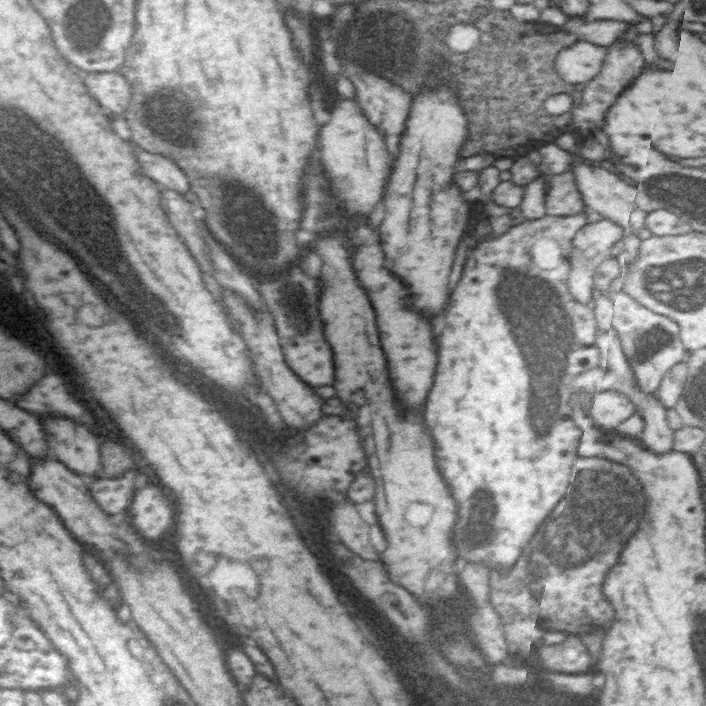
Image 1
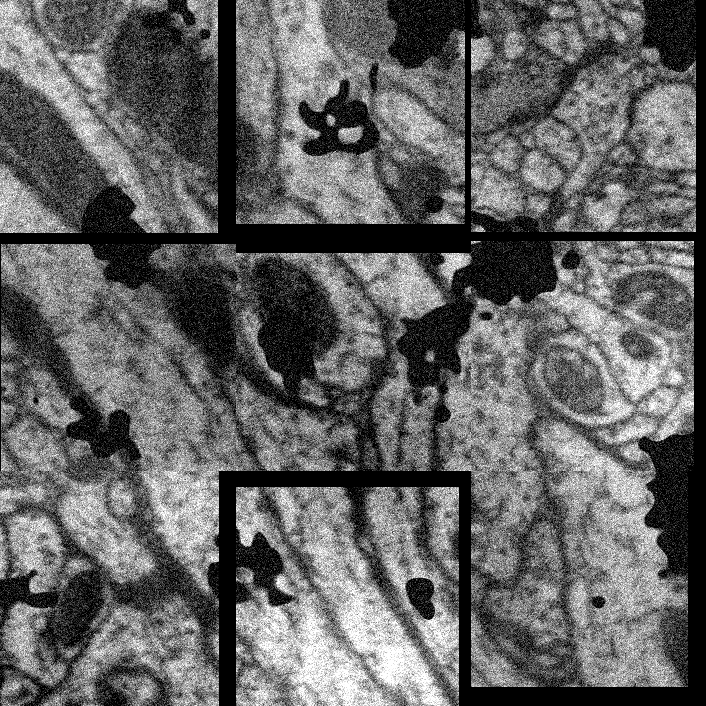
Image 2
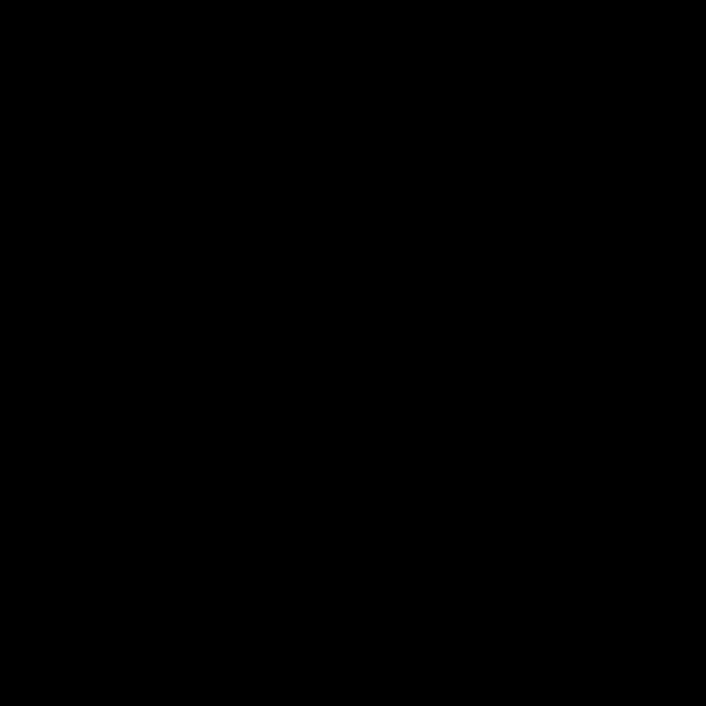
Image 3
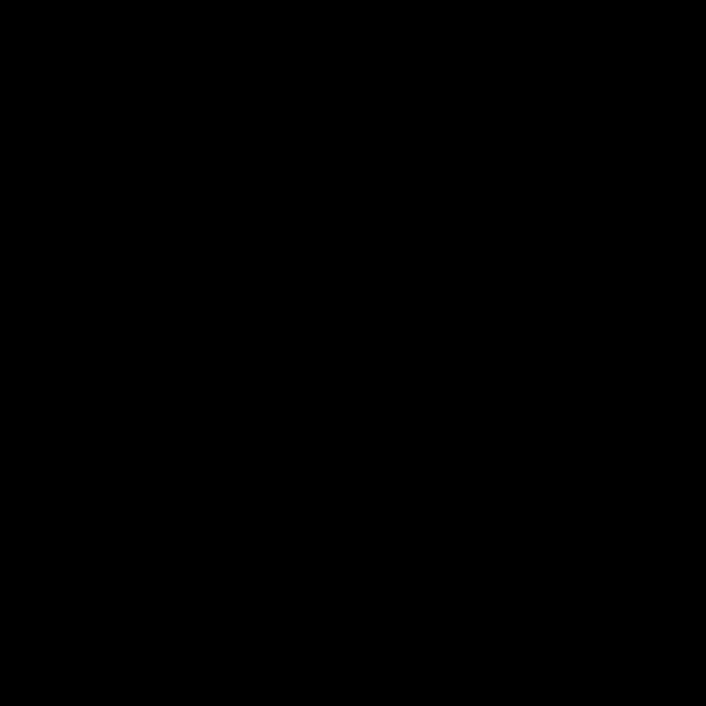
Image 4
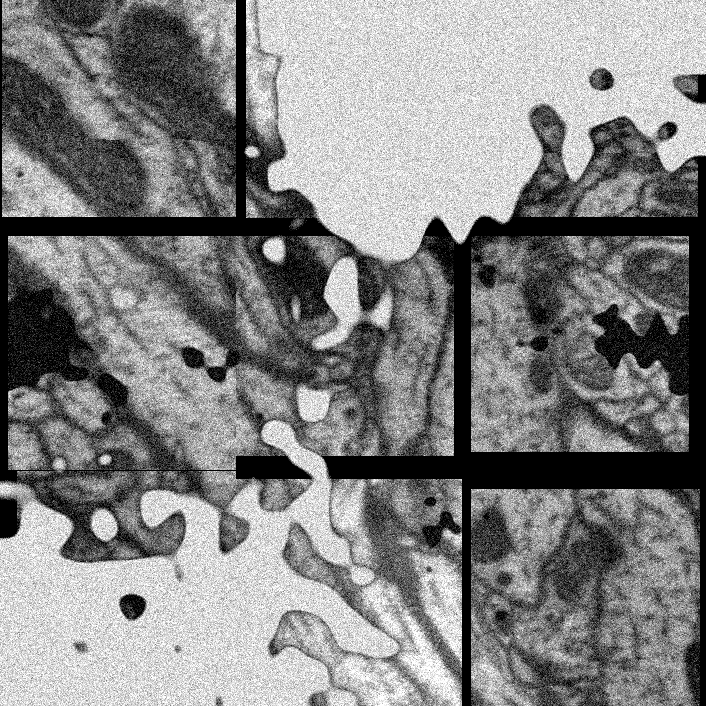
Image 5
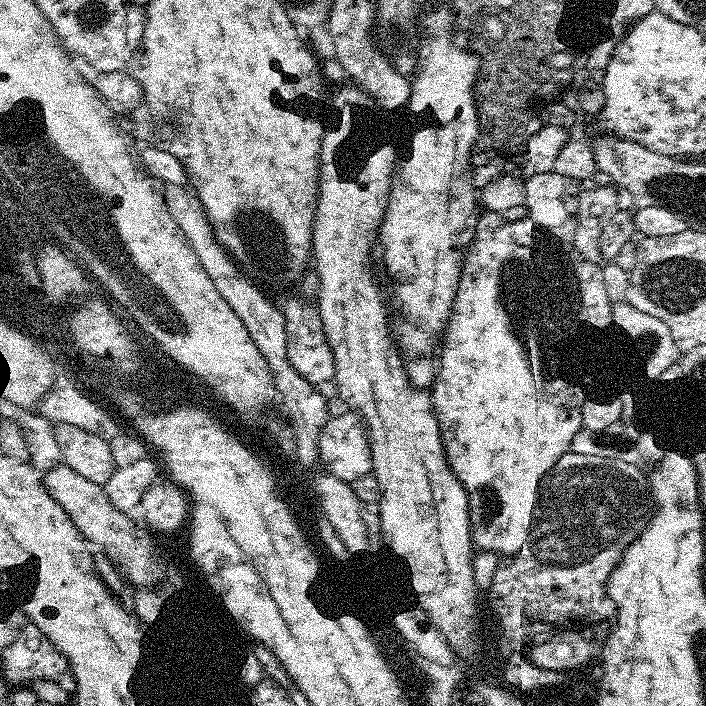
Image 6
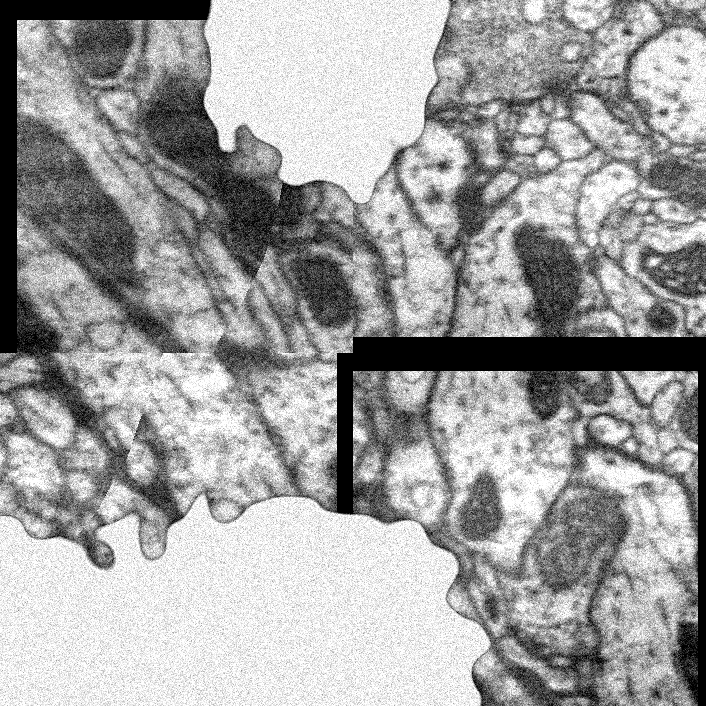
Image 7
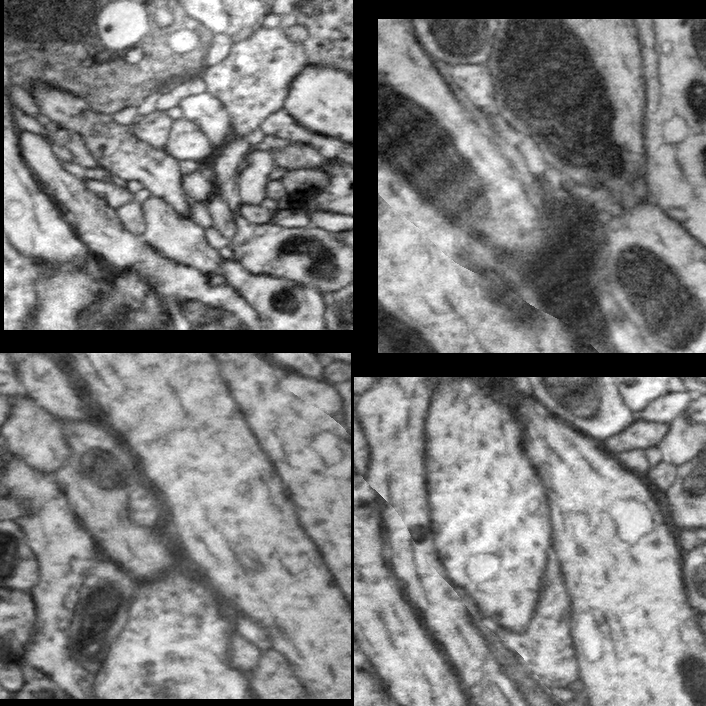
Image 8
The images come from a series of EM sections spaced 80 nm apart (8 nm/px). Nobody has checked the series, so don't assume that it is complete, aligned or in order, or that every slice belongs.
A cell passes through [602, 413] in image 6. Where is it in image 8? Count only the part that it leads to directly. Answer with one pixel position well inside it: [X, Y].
[641, 434]

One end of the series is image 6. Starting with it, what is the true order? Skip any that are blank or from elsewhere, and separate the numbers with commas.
6, 1, 7, 5, 2, 8

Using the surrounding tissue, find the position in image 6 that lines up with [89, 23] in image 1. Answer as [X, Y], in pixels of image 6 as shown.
[94, 23]

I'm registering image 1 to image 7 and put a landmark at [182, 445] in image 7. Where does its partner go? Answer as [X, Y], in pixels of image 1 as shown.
[186, 499]

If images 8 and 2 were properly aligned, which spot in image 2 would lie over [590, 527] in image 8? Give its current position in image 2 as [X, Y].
[582, 495]

